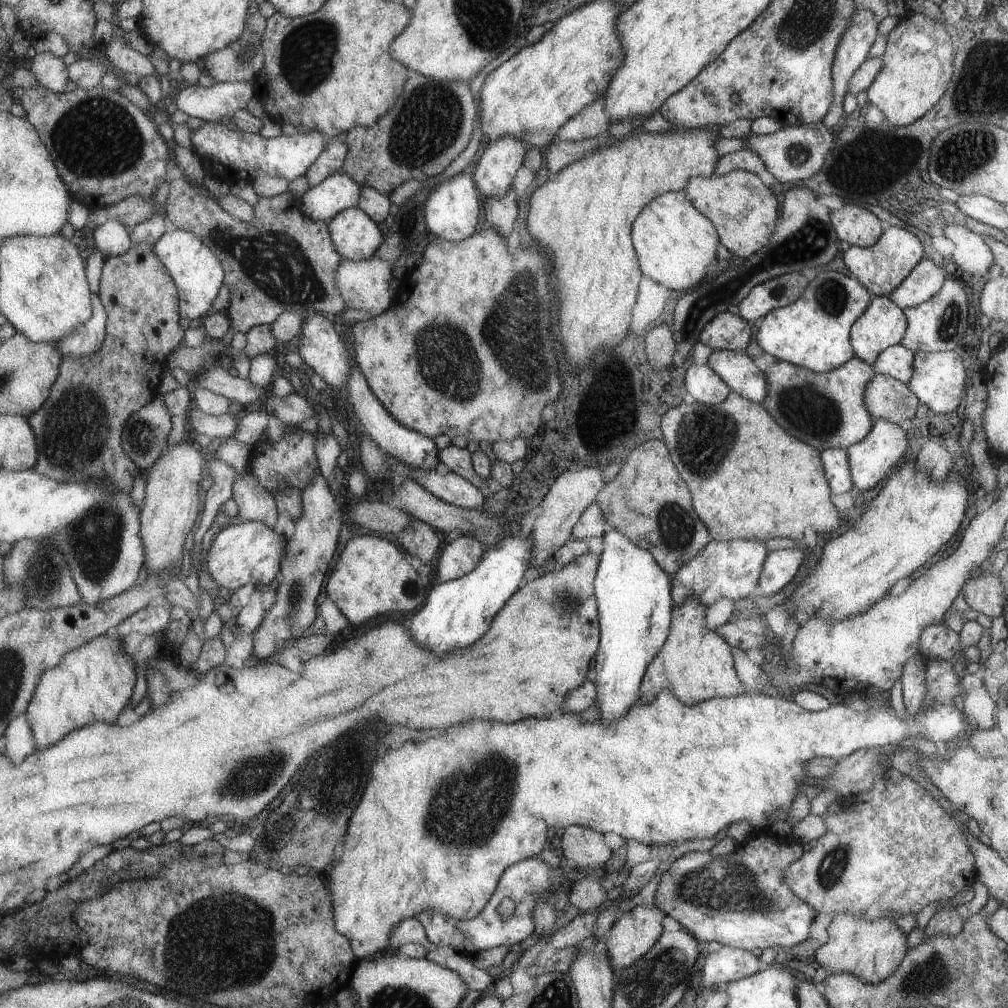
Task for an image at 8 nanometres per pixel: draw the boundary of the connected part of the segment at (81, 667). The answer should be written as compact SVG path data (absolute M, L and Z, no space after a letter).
M99 636L87 642L82 648L71 650L65 654L59 666L45 670L43 678L39 680L39 687L35 694L35 700L31 702L27 710L29 722L35 732L35 742L37 750L47 750L53 744L57 744L61 738L65 738L69 732L93 724L93 722L115 723L121 711L128 706L128 701L132 694L132 689L136 682L135 664L133 656L127 654L123 648L124 640L121 636L113 640Z

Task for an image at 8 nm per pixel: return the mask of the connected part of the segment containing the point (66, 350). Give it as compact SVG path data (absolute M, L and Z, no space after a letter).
M92 292L93 317L82 326L77 326L73 334L61 338L59 350L64 356L93 356L105 343L108 328L108 313L101 296Z

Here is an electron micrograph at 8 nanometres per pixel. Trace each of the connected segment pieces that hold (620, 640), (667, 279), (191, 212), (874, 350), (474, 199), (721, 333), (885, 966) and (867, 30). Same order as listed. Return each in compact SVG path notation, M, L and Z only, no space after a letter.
M606 527L602 537L598 569L594 577L594 595L597 599L599 646L592 668L595 672L595 700L599 720L623 718L637 700L641 676L646 673L651 658L655 658L669 636L671 596L669 576L658 566L653 556L631 543L625 534Z
M684 190L668 191L653 198L639 210L631 225L633 243L639 270L643 275L670 291L687 290L705 276L705 266L715 260L719 236L714 224L691 204Z
M183 177L167 183L161 200L165 202L165 217L175 229L193 232L214 252L215 258L223 262L223 270L226 271L223 286L228 288L231 302L225 312L230 319L231 332L245 334L257 325L272 324L283 312L305 310L308 314L336 315L344 310L345 303L339 290L335 288L333 278L340 257L331 242L330 228L325 220L307 218L299 210L299 198L291 196L290 192L283 192L271 198L259 196L253 206L253 220L249 222L232 218L221 206L213 204L213 198L210 198L203 188L191 184Z
M887 295L871 298L867 309L851 324L853 356L863 362L879 365L880 355L898 344L906 331L903 309L895 306Z
M481 140L477 152L471 162L458 174L446 179L443 184L439 184L425 200L425 227L426 230L439 238L447 241L461 241L474 234L477 218L479 218L479 201L481 197L477 195L474 180L471 180L472 171L477 166L477 162L483 154L487 142Z
M726 311L717 314L709 320L701 333L698 342L705 345L708 350L726 349L743 352L747 342L751 340L751 328L741 316Z
M839 912L833 914L826 932L827 942L815 952L817 964L823 968L831 968L831 972L853 974L867 984L877 984L887 978L906 957L907 934L900 930L893 918L887 916L865 920L863 916Z
M855 9L850 18L851 22L847 24L843 40L839 42L834 54L834 65L831 68L834 100L821 121L826 128L835 126L837 120L841 118L843 114L841 102L843 102L847 84L850 84L855 70L858 70L859 66L866 61L875 40L877 22L869 10Z

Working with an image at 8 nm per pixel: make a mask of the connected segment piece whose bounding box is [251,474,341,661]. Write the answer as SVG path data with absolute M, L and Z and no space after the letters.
M323 474L311 478L309 484L301 491L301 514L294 521L293 535L287 539L286 553L281 560L280 572L283 580L275 583L275 602L265 612L263 622L251 634L253 636L253 652L257 661L267 656L281 646L291 636L291 628L305 630L311 626L315 618L315 598L319 596L329 560L335 552L337 532L341 526L341 510L335 504L333 496L327 490L327 480Z

